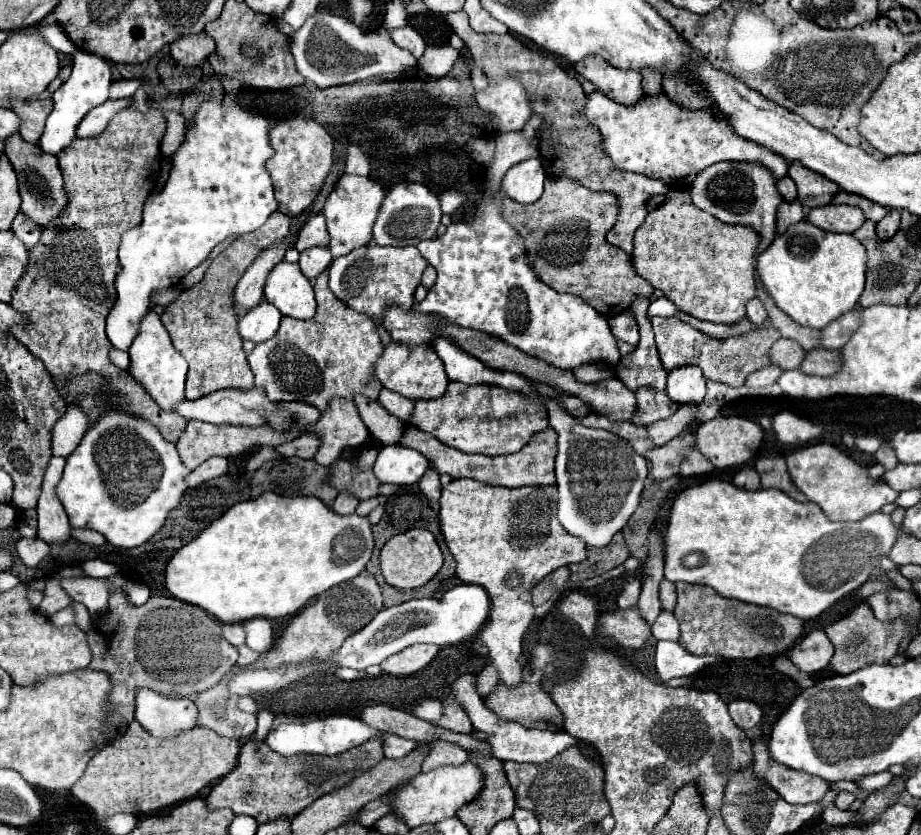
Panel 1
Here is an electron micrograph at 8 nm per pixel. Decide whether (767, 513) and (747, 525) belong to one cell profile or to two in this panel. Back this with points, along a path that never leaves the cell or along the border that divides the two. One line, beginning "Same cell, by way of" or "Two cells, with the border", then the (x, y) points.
Same cell, by way of (757, 521)

